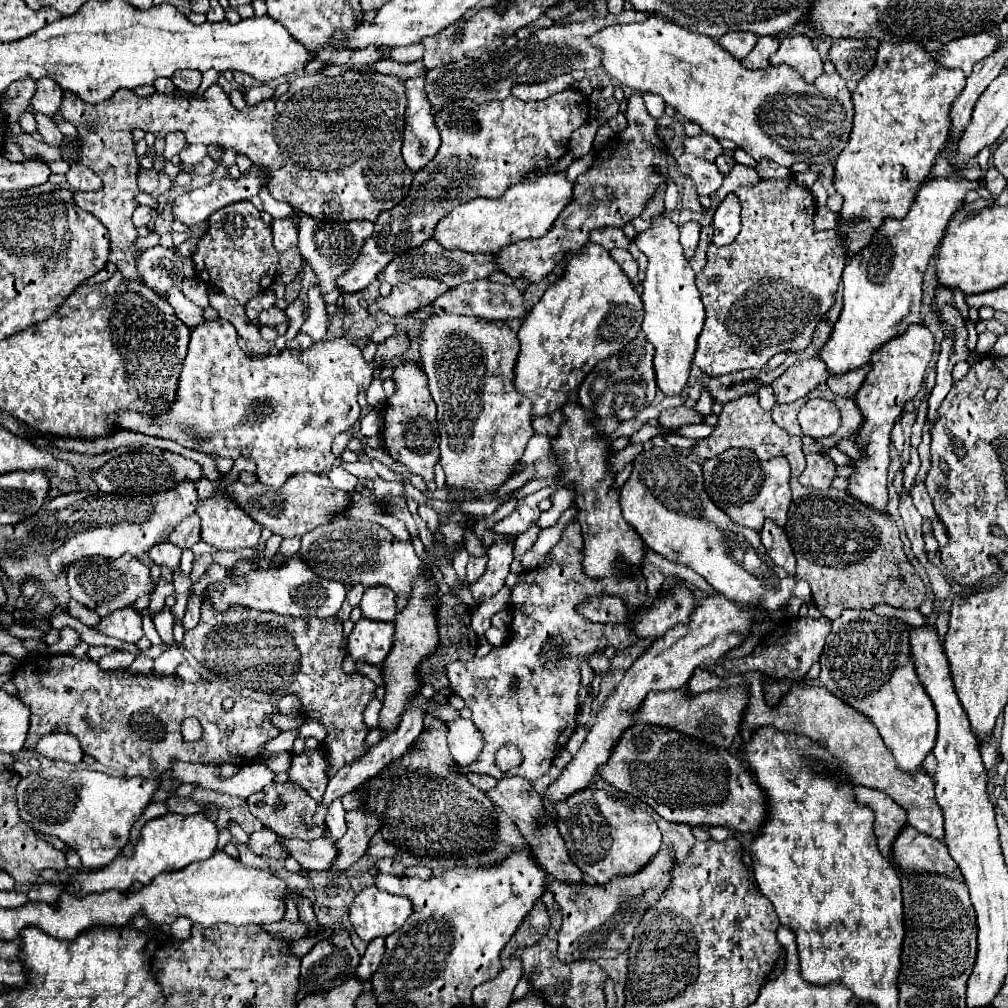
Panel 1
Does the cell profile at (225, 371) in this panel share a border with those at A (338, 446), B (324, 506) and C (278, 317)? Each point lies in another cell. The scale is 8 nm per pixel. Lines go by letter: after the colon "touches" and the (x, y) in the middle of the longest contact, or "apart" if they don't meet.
A: touches (332, 442)
B: touches (289, 477)
C: apart

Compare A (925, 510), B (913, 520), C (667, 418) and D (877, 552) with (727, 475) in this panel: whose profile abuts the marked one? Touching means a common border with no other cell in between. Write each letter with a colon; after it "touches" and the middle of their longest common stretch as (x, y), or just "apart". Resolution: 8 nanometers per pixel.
A: apart
B: apart
C: apart
D: touches (790, 502)

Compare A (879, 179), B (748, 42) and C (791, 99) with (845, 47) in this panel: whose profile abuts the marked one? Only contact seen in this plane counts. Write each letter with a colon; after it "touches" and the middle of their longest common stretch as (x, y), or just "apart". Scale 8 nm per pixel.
A: touches (874, 64)
B: apart
C: touches (841, 76)

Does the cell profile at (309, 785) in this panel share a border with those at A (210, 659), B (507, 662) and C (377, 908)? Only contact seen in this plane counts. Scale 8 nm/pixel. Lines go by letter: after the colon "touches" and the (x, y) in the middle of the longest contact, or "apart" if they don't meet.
A: touches (325, 760)
B: apart
C: apart

